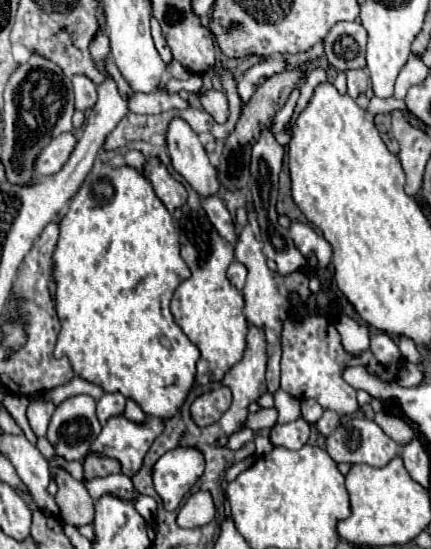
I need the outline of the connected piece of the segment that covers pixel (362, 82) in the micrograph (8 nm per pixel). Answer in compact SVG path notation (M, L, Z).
M358 69L358 71L346 71L346 75L348 75L348 95L356 99L360 93L366 91L366 87L368 87L368 75L362 69Z

